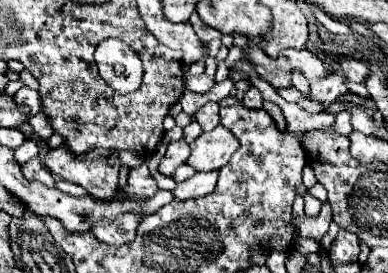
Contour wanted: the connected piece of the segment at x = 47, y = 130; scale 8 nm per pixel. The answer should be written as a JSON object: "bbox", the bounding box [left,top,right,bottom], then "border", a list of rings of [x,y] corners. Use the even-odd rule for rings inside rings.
{"bbox":[29,113,53,141],"border":[[[41,113],[31,115],[31,117],[29,117],[29,125],[31,125],[31,129],[35,131],[35,135],[37,135],[39,139],[43,139],[43,141],[45,141],[49,135],[53,135],[51,125],[47,123],[47,119],[45,119]]]}

